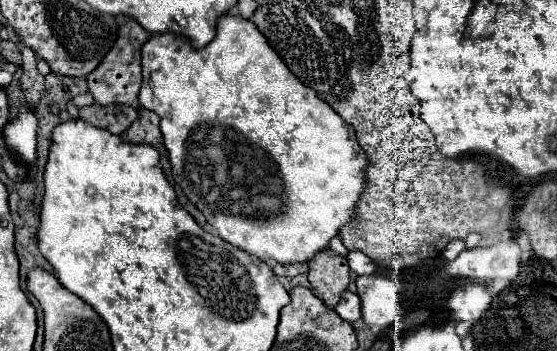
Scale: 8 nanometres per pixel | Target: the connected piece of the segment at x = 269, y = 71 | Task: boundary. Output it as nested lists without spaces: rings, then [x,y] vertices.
[[[219,19],[217,23],[217,35],[215,39],[203,47],[193,49],[189,43],[185,43],[183,37],[165,33],[165,35],[153,35],[141,49],[143,59],[143,83],[139,91],[139,105],[143,109],[155,111],[161,117],[161,133],[165,139],[165,147],[169,149],[169,161],[173,165],[173,179],[183,189],[183,193],[189,197],[189,201],[205,215],[207,223],[217,231],[221,239],[235,245],[237,249],[249,253],[251,257],[267,263],[305,263],[313,259],[319,251],[329,247],[329,241],[339,233],[339,229],[351,219],[355,219],[355,209],[359,203],[361,193],[367,187],[367,155],[363,147],[357,143],[355,135],[347,127],[341,115],[337,115],[329,103],[321,101],[313,89],[305,87],[291,71],[289,67],[267,47],[267,39],[259,35],[259,31],[253,27],[253,23],[245,19]]]

